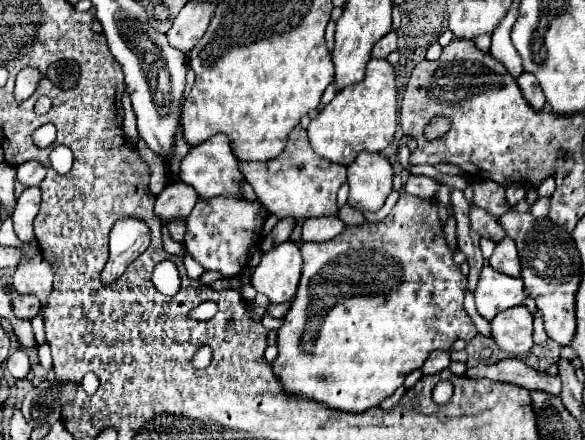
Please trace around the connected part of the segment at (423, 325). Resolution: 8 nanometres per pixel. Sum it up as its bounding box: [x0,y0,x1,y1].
[272,193,478,413]

